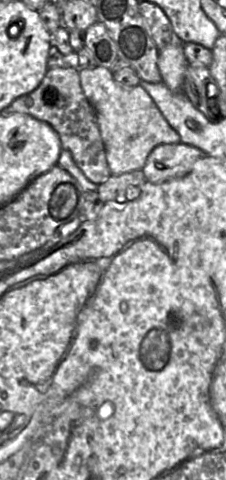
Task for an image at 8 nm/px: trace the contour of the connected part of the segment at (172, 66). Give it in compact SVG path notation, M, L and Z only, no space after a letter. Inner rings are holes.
M175 39L165 48L159 50L157 65L162 77L162 82L164 82L170 90L182 92L181 88L189 65L184 55L183 43Z

